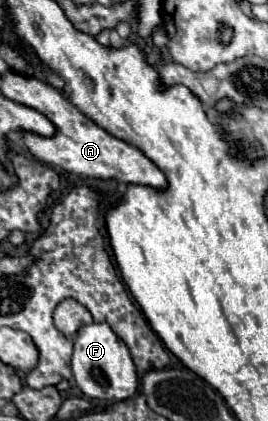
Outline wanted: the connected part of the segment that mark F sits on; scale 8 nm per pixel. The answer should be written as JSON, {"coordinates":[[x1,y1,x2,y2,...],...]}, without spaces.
{"coordinates":[[91,323,79,329,71,357,71,369,77,387,91,399,125,401,137,391,137,373,127,345,111,331,107,323]]}

